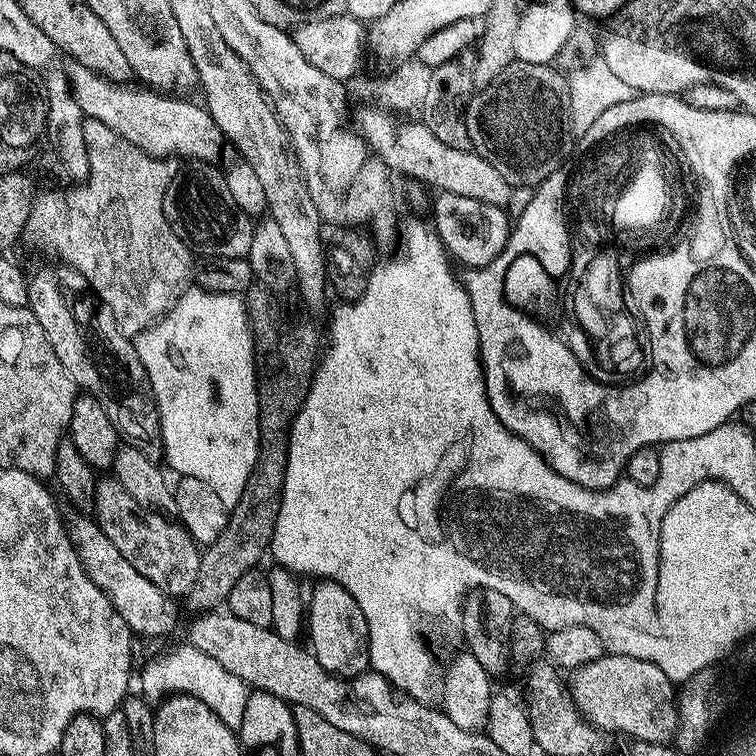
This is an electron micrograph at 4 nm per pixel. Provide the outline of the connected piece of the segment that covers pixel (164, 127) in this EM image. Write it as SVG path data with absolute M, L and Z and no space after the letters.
M73 63L71 67L66 72L68 83L87 119L110 126L110 130L152 156L188 156L184 158L192 162L219 161L222 135L203 103L191 104L188 98L161 94L132 82L116 84L81 64Z

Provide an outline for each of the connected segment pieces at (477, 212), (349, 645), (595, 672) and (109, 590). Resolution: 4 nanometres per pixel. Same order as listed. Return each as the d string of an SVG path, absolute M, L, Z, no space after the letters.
M441 192L435 198L437 200L432 208L431 223L449 257L456 262L461 260L468 270L495 264L506 246L510 231L510 220L505 209L494 204L478 202L474 198L462 198L462 194Z
M320 580L317 588L312 592L312 600L306 604L306 640L310 645L312 655L318 658L318 662L332 676L343 676L351 678L361 676L363 672L369 671L368 662L368 627L362 610L358 610L358 602L346 591L341 584L332 580Z
M605 654L573 669L568 689L584 719L605 734L625 732L633 741L668 744L680 724L678 688L654 662Z
M76 514L67 521L68 532L72 535L72 543L76 545L76 553L80 556L86 574L110 598L114 610L122 614L122 622L130 626L137 636L164 636L176 628L180 620L180 608L175 599L162 591L150 578L142 578L126 558L118 551L118 546L106 538L95 519L88 514Z

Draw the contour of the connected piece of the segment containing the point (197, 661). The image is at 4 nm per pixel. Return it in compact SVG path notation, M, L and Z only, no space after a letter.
M191 646L183 647L172 648L169 652L154 657L141 672L139 669L138 680L140 676L141 688L139 691L144 699L149 702L159 702L165 696L173 694L193 696L206 702L206 706L210 706L210 710L214 710L214 714L218 714L218 718L222 718L226 726L239 730L250 693L248 685L242 682L242 678L238 678L238 674L230 674L230 670L222 666L222 662L214 662L210 654L202 654L202 650Z

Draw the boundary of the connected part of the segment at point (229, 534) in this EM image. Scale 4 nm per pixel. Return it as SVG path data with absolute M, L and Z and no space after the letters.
M253 286L243 293L248 318L252 322L252 340L256 344L258 376L263 383L265 380L272 384L272 388L263 389L260 397L260 457L256 459L245 489L229 511L222 534L203 549L194 586L186 597L191 611L198 614L225 605L235 582L243 574L253 571L271 547L288 465L288 429L296 411L304 403L304 394L312 383L312 373L318 367L318 353L322 348L321 329L319 332L312 320L296 320L283 328L276 321L271 295L273 293L264 286Z

